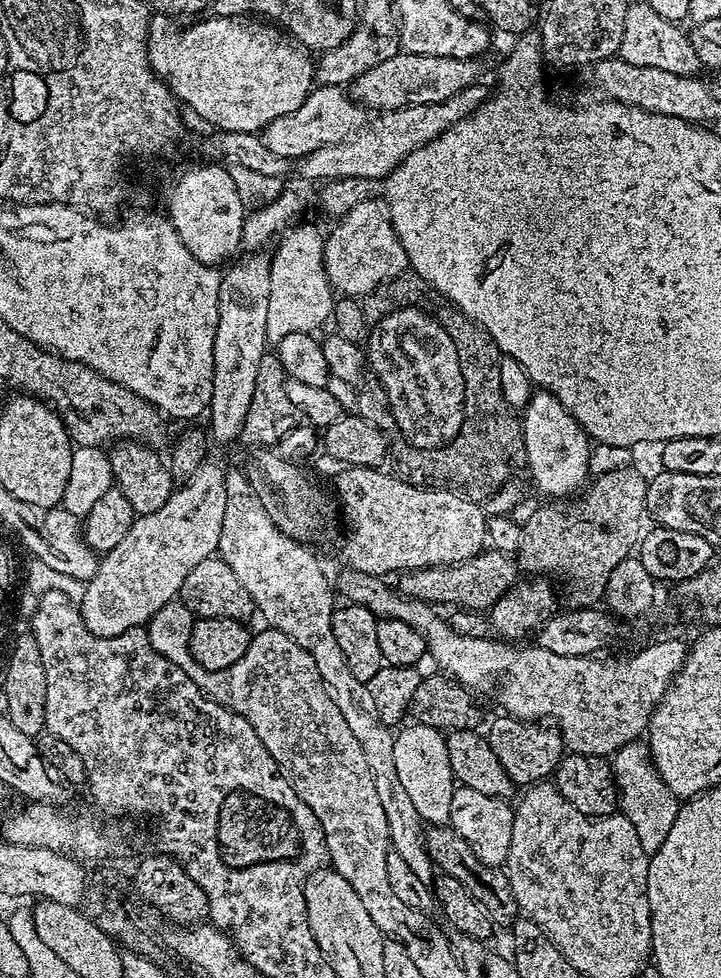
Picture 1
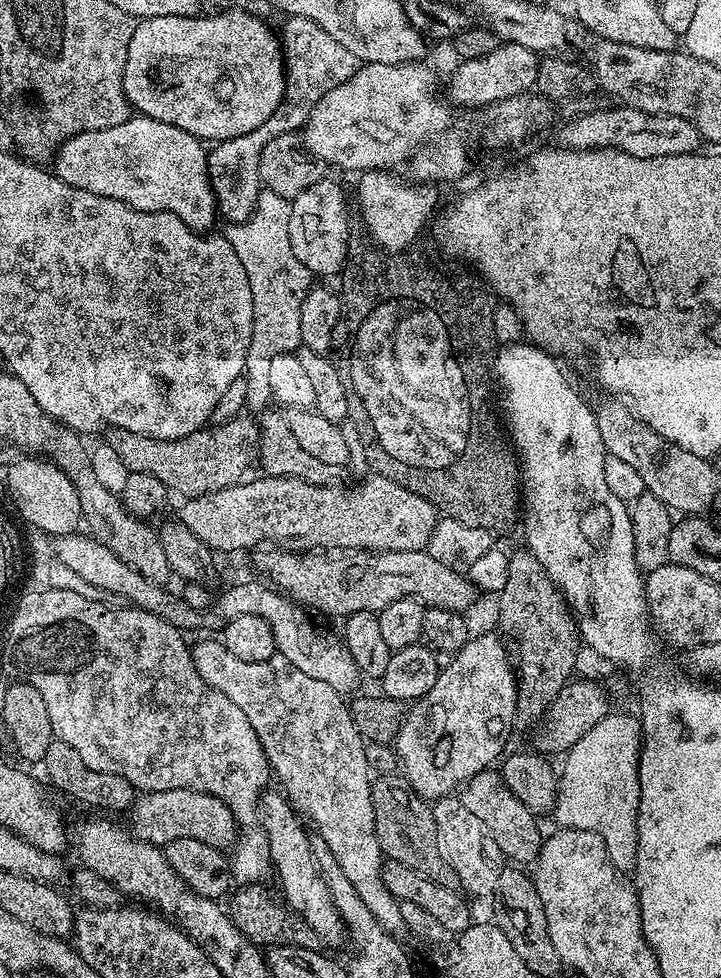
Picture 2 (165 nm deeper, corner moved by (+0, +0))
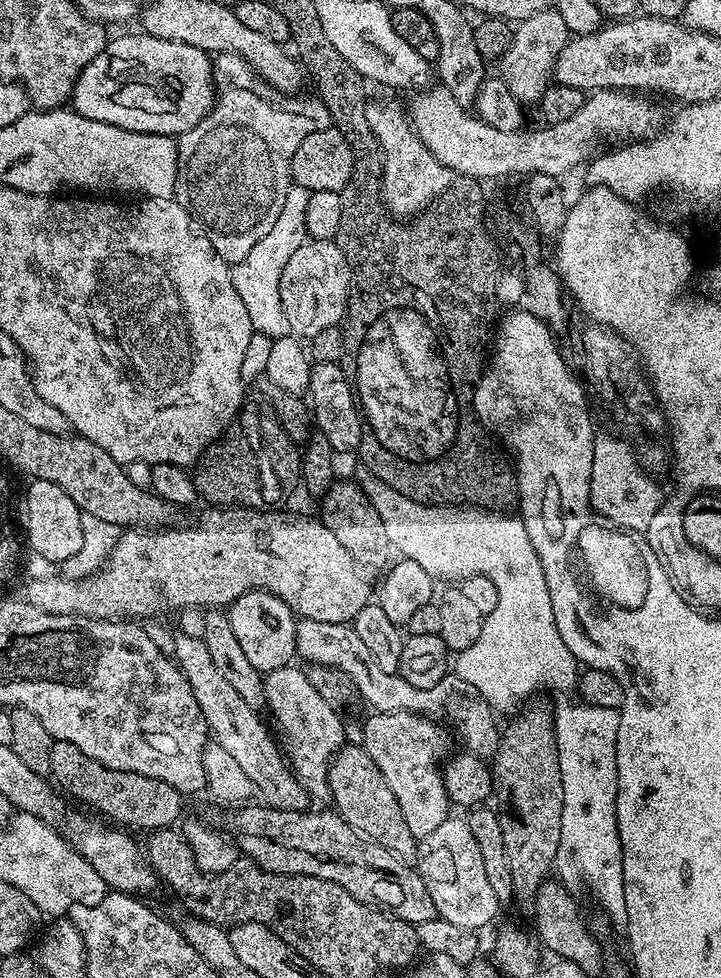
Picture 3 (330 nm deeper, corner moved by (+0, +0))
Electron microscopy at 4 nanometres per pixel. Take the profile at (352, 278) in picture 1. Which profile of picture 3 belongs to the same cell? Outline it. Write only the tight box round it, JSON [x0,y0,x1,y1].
[366,99,454,218]

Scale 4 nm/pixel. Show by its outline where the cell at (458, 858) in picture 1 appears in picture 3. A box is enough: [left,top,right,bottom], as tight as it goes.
[328,743,418,862]

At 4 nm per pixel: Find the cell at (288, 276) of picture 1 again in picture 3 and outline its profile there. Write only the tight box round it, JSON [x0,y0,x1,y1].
[231,184,311,337]

